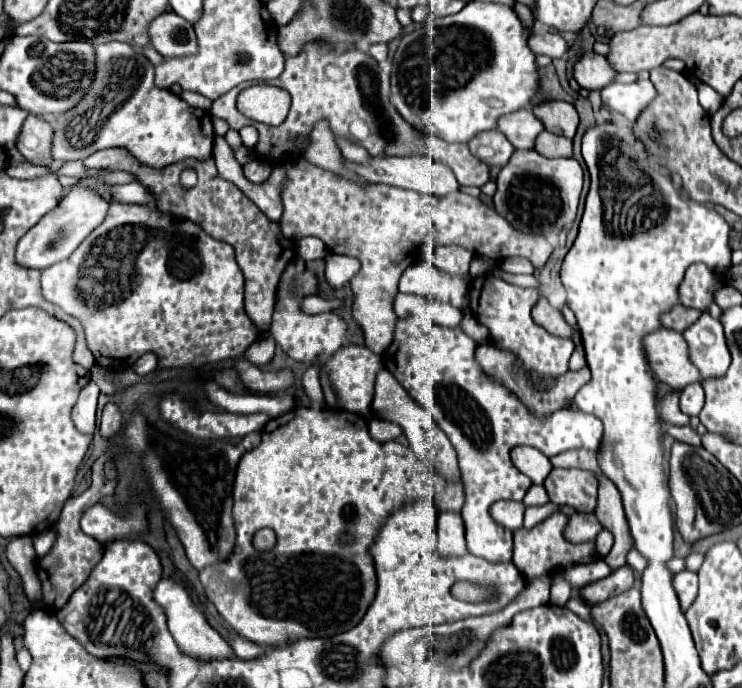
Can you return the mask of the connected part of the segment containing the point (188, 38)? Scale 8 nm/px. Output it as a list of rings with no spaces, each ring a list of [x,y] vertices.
[[[173,11],[159,15],[149,27],[153,47],[165,57],[187,57],[197,53],[197,39],[193,25],[185,19],[179,19]]]

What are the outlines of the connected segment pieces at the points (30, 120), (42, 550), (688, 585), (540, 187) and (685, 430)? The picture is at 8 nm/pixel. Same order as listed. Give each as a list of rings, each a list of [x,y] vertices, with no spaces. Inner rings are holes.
[[[29,115],[23,123],[21,135],[17,139],[19,153],[33,165],[51,165],[53,163],[53,127],[45,119]]]
[[[45,529],[43,533],[33,535],[37,557],[43,557],[43,555],[49,553],[49,549],[53,547],[53,539],[55,539],[55,529]]]
[[[681,571],[675,575],[675,591],[679,595],[679,603],[681,603],[681,609],[687,611],[695,597],[697,597],[697,591],[699,591],[699,579],[697,579],[697,573],[693,571]]]
[[[515,151],[509,163],[499,171],[493,203],[497,213],[521,233],[559,233],[575,221],[581,185],[583,169],[575,159],[547,159],[537,151]]]
[[[669,425],[667,427],[667,433],[677,439],[677,441],[683,441],[687,445],[701,445],[701,437],[695,429],[691,427],[677,427],[677,425]]]

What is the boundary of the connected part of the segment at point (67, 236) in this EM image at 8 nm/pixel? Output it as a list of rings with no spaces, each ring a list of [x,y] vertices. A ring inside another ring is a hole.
[[[77,183],[73,185],[65,197],[61,199],[61,203],[49,211],[47,215],[43,215],[39,219],[37,225],[33,225],[17,243],[17,263],[25,265],[25,267],[35,267],[35,269],[47,269],[63,259],[67,259],[77,247],[79,243],[95,229],[99,227],[109,211],[109,201],[103,199],[95,189]]]

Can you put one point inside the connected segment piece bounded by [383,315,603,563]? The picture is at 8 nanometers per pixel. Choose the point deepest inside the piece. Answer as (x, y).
(435, 364)

